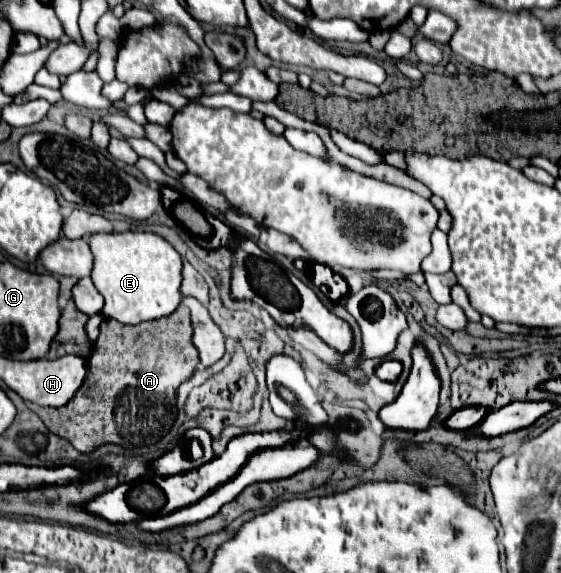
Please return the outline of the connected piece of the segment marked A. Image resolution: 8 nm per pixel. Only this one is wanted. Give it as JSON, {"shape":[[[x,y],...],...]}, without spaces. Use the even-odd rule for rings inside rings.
{"shape":[[[184,304],[170,316],[142,322],[138,326],[124,326],[112,318],[102,320],[100,338],[96,340],[96,348],[88,356],[88,372],[74,394],[74,398],[60,406],[60,408],[44,408],[32,402],[26,402],[30,410],[34,410],[42,422],[58,436],[64,436],[72,442],[72,446],[80,452],[90,452],[100,444],[116,442],[124,448],[154,444],[166,434],[176,418],[176,388],[188,380],[198,364],[198,350],[192,344],[192,326],[190,326],[190,312]]]}

